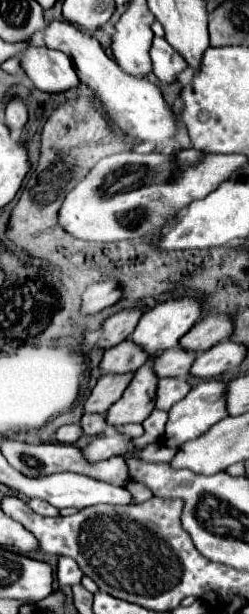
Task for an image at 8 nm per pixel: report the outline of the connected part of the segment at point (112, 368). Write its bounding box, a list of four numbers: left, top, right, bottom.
[100,340,148,374]

